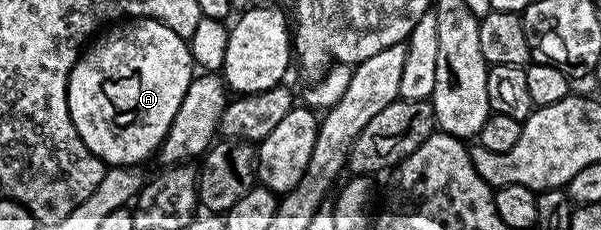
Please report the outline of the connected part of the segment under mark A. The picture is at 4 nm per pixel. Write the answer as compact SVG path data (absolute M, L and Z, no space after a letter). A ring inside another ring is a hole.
M153 18L128 20L123 24L113 25L108 32L105 38L97 37L81 53L70 72L70 120L74 120L74 128L88 151L101 162L109 167L140 166L151 154L153 157L159 151L170 124L174 124L178 104L182 104L182 96L186 96L186 88L194 77L192 51L185 39L179 38L177 34L170 32L170 28L166 28L166 24Z

